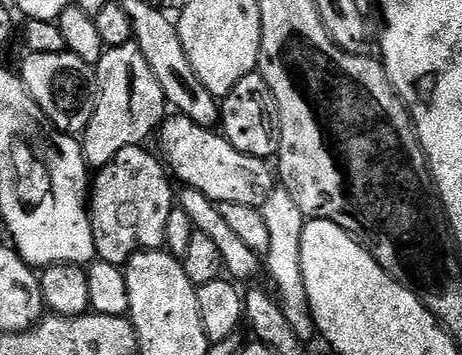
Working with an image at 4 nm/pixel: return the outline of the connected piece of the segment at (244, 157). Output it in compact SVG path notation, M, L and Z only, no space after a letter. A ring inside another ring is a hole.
M173 114L160 125L160 136L160 155L168 171L174 177L177 175L184 187L199 190L216 205L235 203L238 206L261 208L275 189L275 172L266 161L235 150L235 146L231 146L231 142L212 127Z

